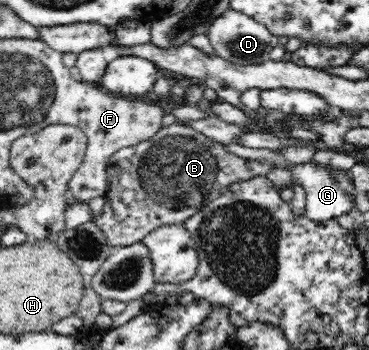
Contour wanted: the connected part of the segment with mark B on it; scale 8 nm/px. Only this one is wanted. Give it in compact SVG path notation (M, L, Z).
M185 124L161 127L155 136L132 147L121 149L107 158L107 191L103 198L105 205L94 224L104 233L105 245L115 249L126 247L145 239L149 232L168 225L183 225L195 212L212 202L238 181L249 181L263 177L271 169L268 164L247 162L223 149L221 143L198 133Z

